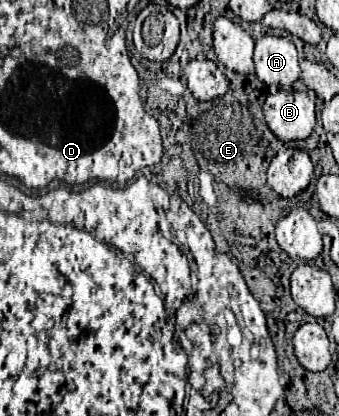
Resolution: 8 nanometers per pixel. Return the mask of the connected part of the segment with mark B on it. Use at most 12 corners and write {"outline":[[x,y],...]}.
{"outline":[[306,92],[268,94],[264,118],[278,140],[314,132]]}

